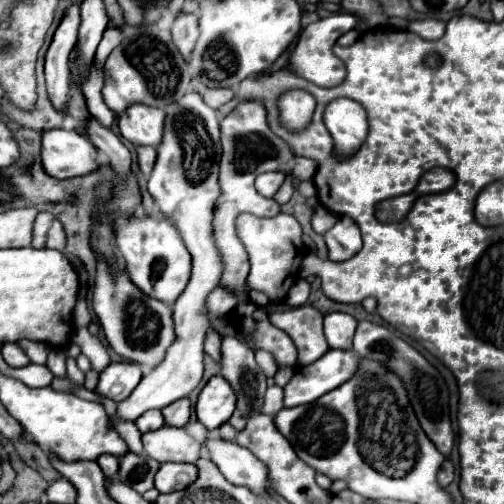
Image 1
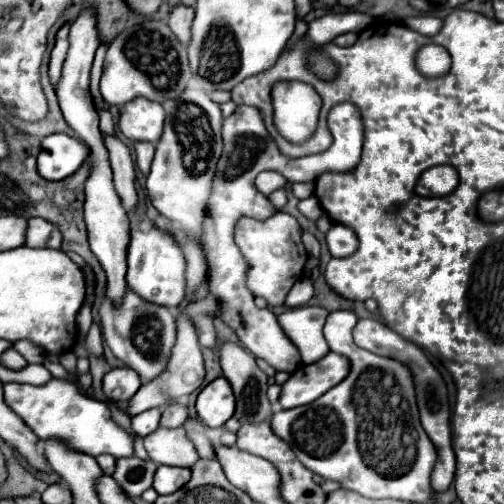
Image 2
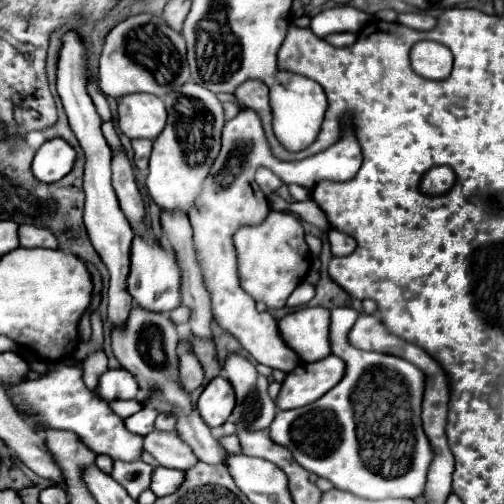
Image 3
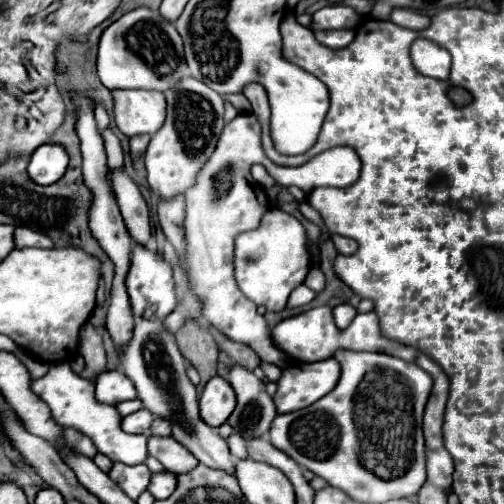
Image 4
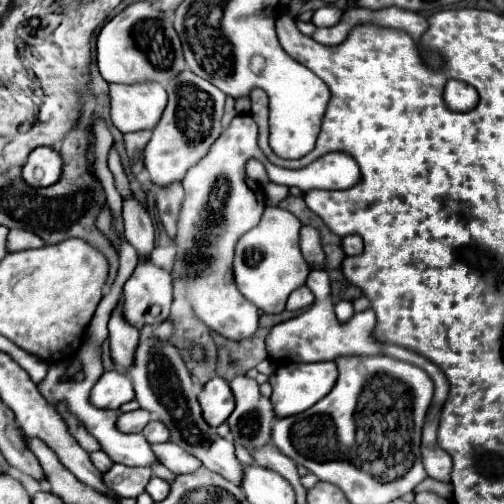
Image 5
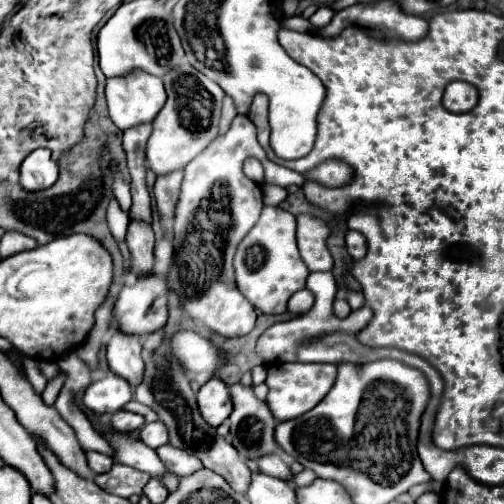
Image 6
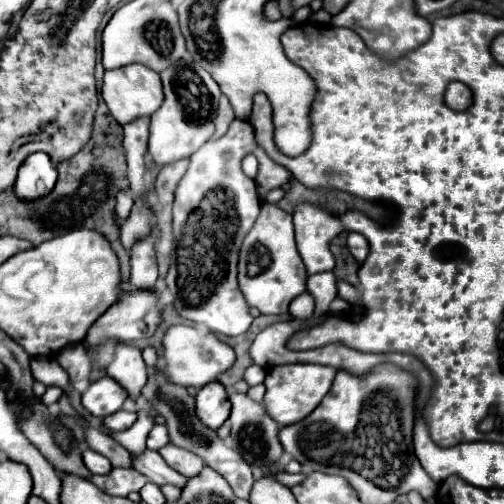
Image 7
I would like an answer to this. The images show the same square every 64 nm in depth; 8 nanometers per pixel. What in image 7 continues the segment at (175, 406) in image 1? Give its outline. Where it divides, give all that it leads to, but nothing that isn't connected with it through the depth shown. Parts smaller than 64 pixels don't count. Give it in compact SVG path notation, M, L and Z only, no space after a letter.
M156 424L152 426L152 432L148 434L148 440L146 440L146 446L150 450L160 450L162 446L166 446L170 440L168 440L168 432L164 428L164 424Z

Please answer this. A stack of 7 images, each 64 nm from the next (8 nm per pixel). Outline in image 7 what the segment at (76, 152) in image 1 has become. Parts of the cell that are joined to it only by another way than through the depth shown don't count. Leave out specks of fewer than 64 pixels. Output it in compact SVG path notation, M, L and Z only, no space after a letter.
M34 152L22 162L14 190L22 200L36 200L38 196L46 196L54 188L56 178L58 172L50 162L50 156L44 152Z

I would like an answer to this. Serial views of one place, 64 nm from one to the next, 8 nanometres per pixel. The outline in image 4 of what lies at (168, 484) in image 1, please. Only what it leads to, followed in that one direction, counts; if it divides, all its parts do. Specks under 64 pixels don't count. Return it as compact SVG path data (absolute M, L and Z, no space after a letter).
M158 472L158 474L152 474L152 480L150 480L150 486L148 486L150 494L154 498L168 498L174 490L176 490L176 474L174 472Z

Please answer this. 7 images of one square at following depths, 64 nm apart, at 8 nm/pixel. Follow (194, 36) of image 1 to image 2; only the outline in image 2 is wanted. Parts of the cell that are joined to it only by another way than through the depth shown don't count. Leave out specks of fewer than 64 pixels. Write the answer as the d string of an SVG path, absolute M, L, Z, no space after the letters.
M176 6L172 10L172 16L170 16L170 30L174 32L174 36L178 38L180 44L188 46L190 44L190 26L192 26L192 20L194 20L194 10L192 8L186 8L186 6Z

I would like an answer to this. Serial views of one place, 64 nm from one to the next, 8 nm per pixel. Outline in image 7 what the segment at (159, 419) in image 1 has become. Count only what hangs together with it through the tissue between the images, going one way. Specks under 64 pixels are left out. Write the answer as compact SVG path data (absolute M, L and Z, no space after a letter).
M118 410L116 414L112 414L112 416L106 416L104 424L106 424L106 428L108 428L108 430L114 430L114 432L118 432L118 430L126 430L126 428L130 428L130 426L132 426L136 420L138 420L138 414L136 414L136 412Z

